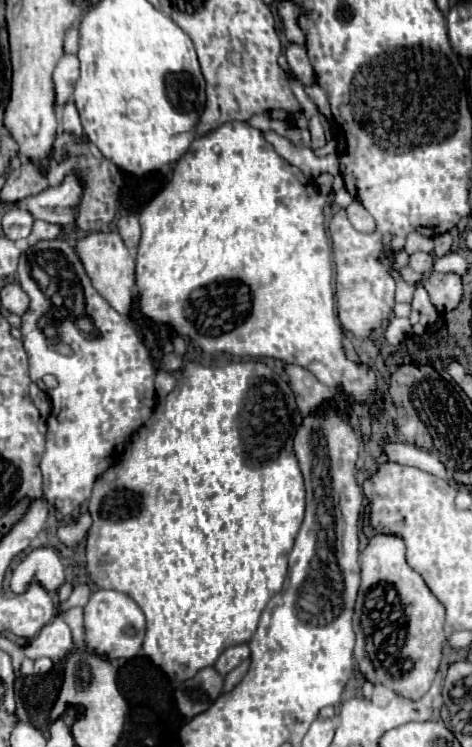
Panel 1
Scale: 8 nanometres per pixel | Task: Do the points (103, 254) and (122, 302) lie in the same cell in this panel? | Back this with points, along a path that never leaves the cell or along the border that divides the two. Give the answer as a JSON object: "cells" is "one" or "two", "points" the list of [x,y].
{"cells":"one","points":[[113,278]]}

